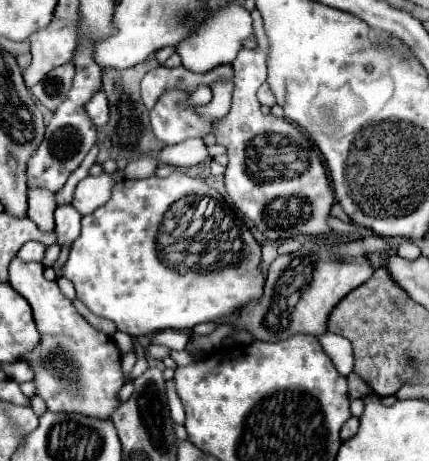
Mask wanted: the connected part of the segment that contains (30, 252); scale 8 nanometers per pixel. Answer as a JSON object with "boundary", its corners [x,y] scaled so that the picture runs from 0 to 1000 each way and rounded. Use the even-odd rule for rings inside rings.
{"boundary":[[[65,523],[47,544],[42,544],[42,557],[51,566],[98,566],[103,557],[103,544],[107,544],[107,531],[89,527],[89,523]]]}

